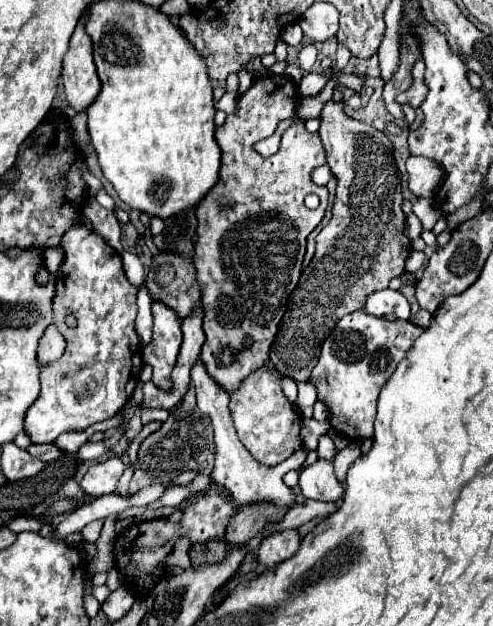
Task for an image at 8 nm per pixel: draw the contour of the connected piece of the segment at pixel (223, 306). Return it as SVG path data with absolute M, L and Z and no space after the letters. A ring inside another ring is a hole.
M268 75L264 79L254 79L252 87L246 91L246 93L240 93L238 101L236 101L236 111L230 113L224 121L224 125L216 127L216 141L222 149L222 167L220 167L220 181L218 185L202 199L202 203L198 203L196 207L196 217L198 217L198 241L196 241L196 255L194 255L194 267L196 267L196 279L200 283L200 291L202 291L202 309L204 309L204 333L206 333L206 343L202 347L202 353L200 353L200 359L202 363L206 363L206 371L210 371L210 377L216 381L216 383L222 383L222 387L226 387L226 391L236 391L238 385L242 385L242 381L252 373L256 371L258 367L266 365L268 361L268 353L270 353L270 345L276 337L276 331L278 331L278 323L286 311L286 303L288 303L288 295L296 289L298 285L298 279L300 279L300 271L302 271L302 259L304 259L304 253L306 253L306 237L320 225L320 221L324 219L324 213L326 213L326 205L328 205L328 189L322 187L322 185L316 185L312 181L312 171L320 165L326 163L326 149L322 147L322 139L318 133L308 133L306 131L306 119L302 119L298 115L298 89L296 85L290 81L290 77L286 75ZM280 121L292 121L292 125L284 131L282 135L282 143L280 143L280 149L270 155L270 157L262 157L254 145L266 137L270 137L278 123ZM306 195L318 195L320 199L320 205L316 209L308 209L304 199Z

